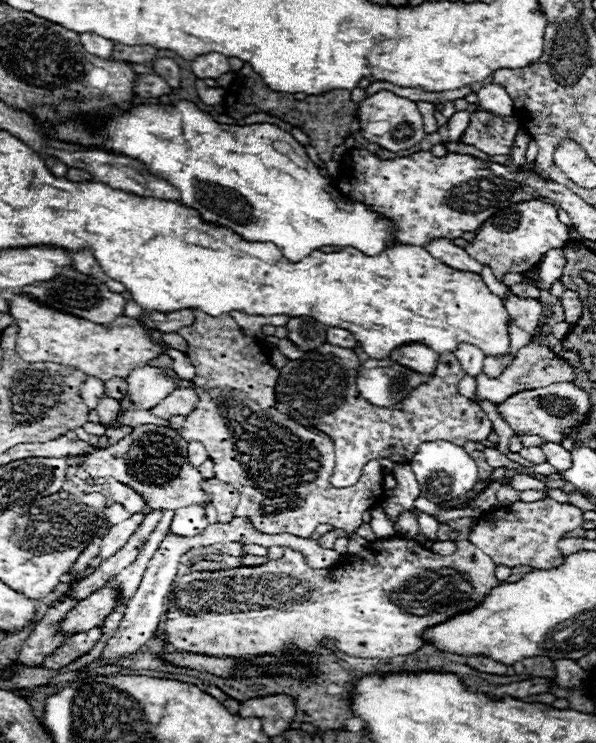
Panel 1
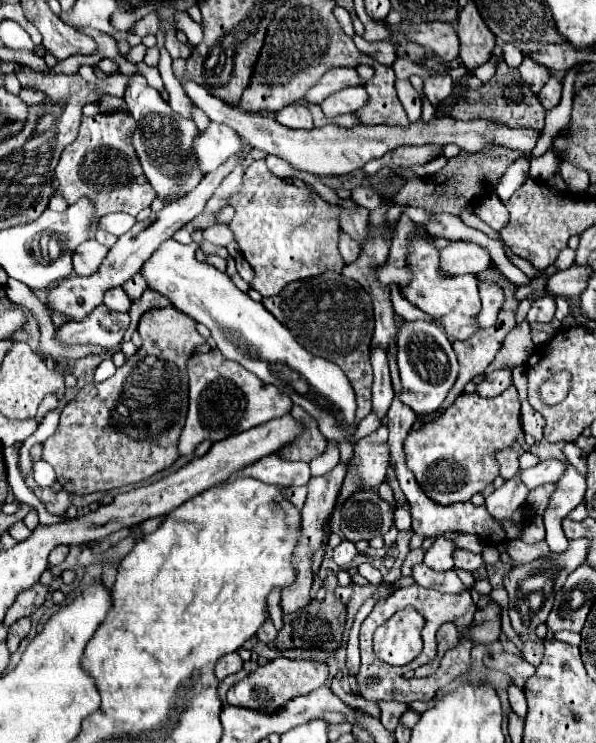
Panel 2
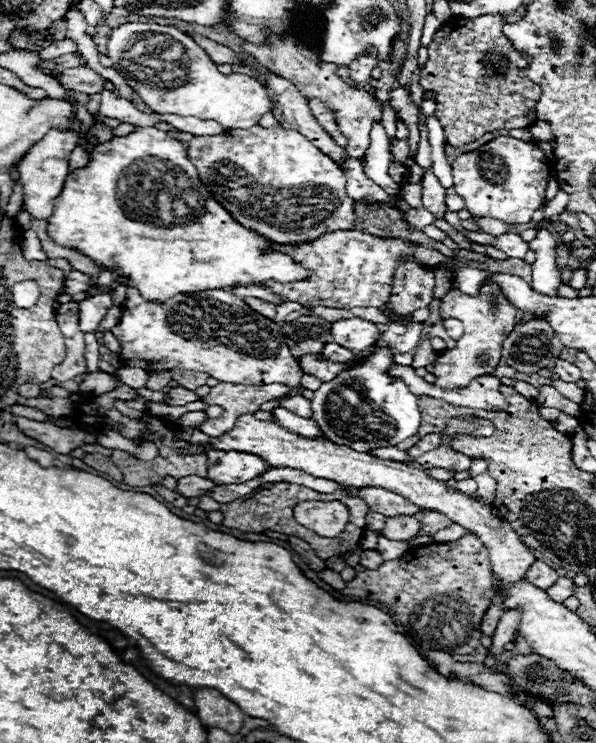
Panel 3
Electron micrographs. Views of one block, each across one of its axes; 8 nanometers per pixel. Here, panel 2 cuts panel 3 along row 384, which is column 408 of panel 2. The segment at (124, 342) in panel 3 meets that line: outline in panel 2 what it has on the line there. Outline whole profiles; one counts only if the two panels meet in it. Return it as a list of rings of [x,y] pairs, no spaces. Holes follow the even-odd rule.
[[[428,236],[414,238],[410,244],[408,262],[412,266],[414,280],[410,282],[410,286],[402,288],[402,294],[416,308],[420,308],[430,318],[441,323],[448,336],[452,336],[458,341],[465,341],[478,331],[475,317],[480,312],[480,296],[478,296],[476,278],[470,274],[466,274],[466,276],[440,276],[438,274],[438,250],[426,238]]]

